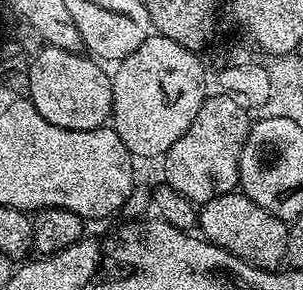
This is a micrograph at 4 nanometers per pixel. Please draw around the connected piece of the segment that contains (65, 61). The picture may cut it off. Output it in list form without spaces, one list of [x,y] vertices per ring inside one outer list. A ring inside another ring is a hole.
[[[46,46],[31,57],[28,66],[30,86],[26,95],[38,114],[54,126],[79,132],[105,127],[112,115],[112,76],[99,66],[95,59],[80,52]]]

